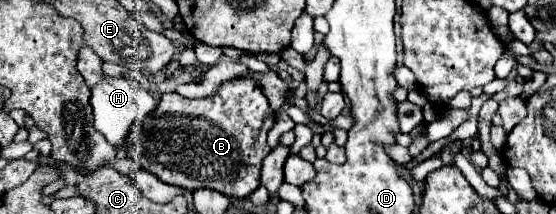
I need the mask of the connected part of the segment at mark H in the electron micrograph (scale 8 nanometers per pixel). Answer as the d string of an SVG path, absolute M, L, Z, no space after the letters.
M105 76L101 82L97 82L91 88L91 106L93 106L93 116L95 116L95 128L119 150L119 156L125 156L125 150L121 144L125 144L125 132L129 132L129 124L135 120L147 116L155 106L155 98L131 76L119 76L111 78Z

